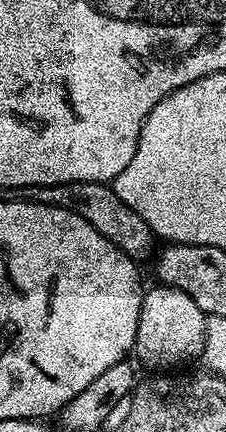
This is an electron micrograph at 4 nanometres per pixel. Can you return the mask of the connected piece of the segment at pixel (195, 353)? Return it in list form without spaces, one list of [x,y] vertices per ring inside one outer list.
[[[157,284],[142,296],[137,320],[133,354],[148,371],[166,371],[168,367],[199,358],[205,347],[207,315],[184,291],[170,285]]]

